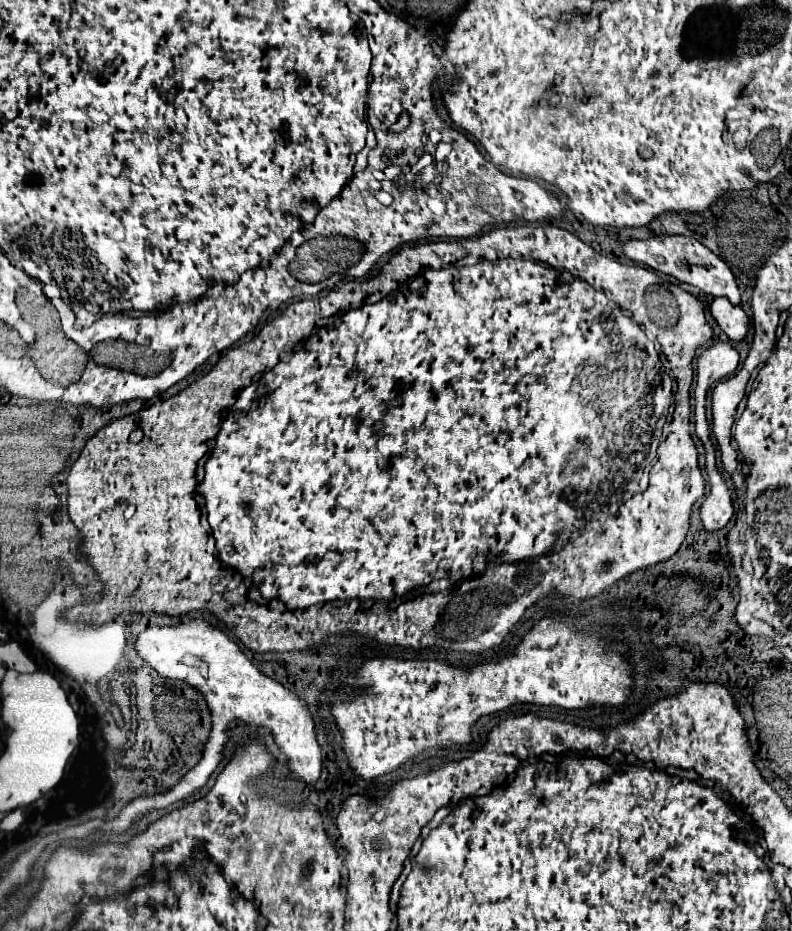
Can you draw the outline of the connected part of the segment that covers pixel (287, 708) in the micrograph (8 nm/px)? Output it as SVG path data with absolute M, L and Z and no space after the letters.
M202 618L180 624L180 626L154 626L146 628L134 642L134 648L138 656L154 668L160 676L168 680L180 680L190 684L194 690L202 694L210 708L212 716L212 730L208 736L208 742L202 748L200 760L178 780L176 786L160 792L160 794L144 794L128 802L120 810L116 818L94 818L88 820L80 826L70 826L64 830L66 836L74 838L84 838L88 836L94 828L102 830L112 830L112 832L124 832L134 820L142 818L144 812L156 810L156 808L166 808L172 802L184 800L190 794L198 792L202 786L206 786L210 774L216 770L222 758L222 750L228 744L226 730L232 720L242 720L246 724L258 724L264 728L272 730L272 736L276 744L282 748L290 762L290 772L298 776L304 782L314 782L320 776L320 746L316 740L316 730L314 730L314 720L308 710L308 704L298 698L294 692L286 690L282 684L274 682L272 678L264 676L238 648L236 642L232 642L222 630L208 626Z

